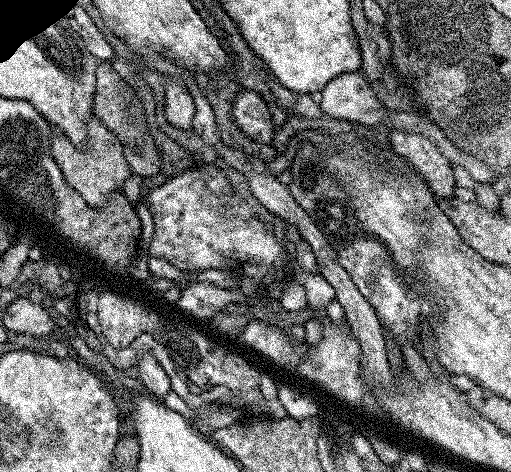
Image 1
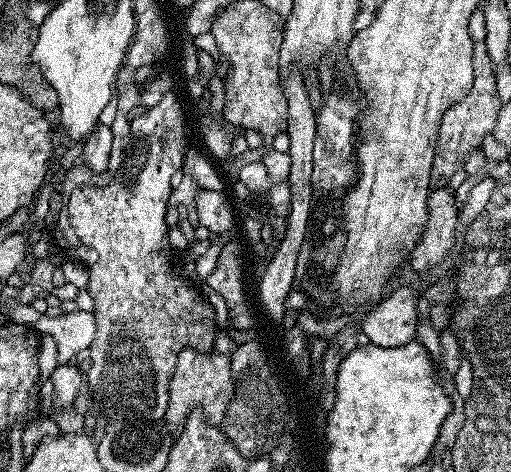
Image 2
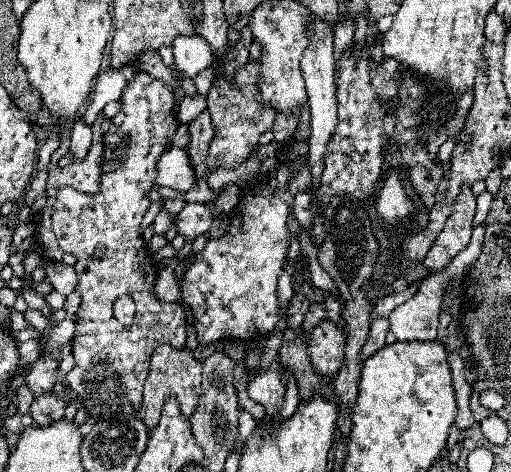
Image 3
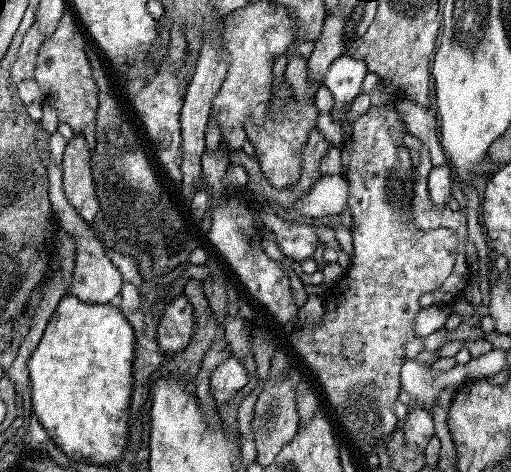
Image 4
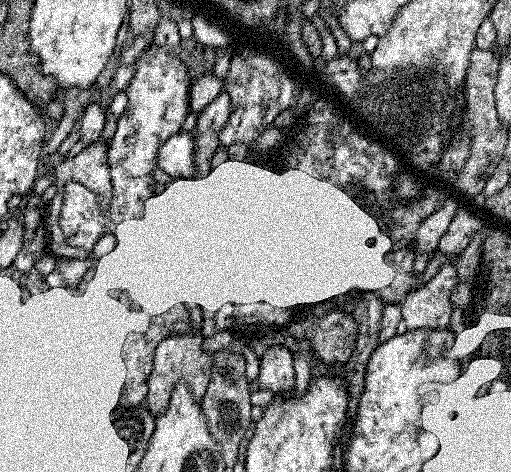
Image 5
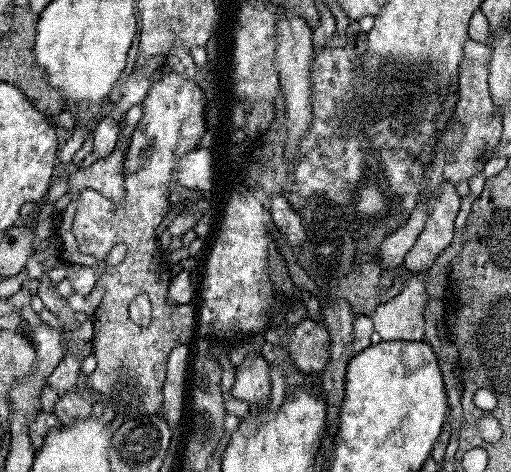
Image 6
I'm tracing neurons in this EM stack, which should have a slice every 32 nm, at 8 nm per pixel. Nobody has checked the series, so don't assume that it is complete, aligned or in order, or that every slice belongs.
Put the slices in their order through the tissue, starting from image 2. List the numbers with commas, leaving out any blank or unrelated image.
2, 1, 4, 3, 6, 5

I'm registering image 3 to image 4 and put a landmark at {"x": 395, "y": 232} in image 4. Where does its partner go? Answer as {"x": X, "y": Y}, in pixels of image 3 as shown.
{"x": 110, "y": 196}

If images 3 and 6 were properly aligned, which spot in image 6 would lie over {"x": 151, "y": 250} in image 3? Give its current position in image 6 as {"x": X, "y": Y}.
{"x": 168, "y": 251}

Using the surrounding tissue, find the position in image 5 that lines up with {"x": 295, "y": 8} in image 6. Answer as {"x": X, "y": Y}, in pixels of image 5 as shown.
{"x": 297, "y": 35}

